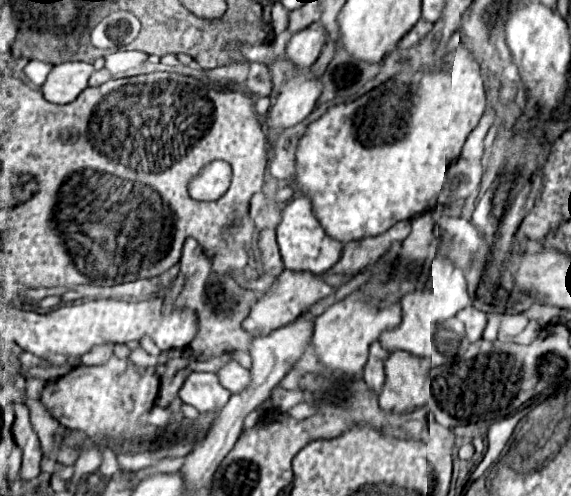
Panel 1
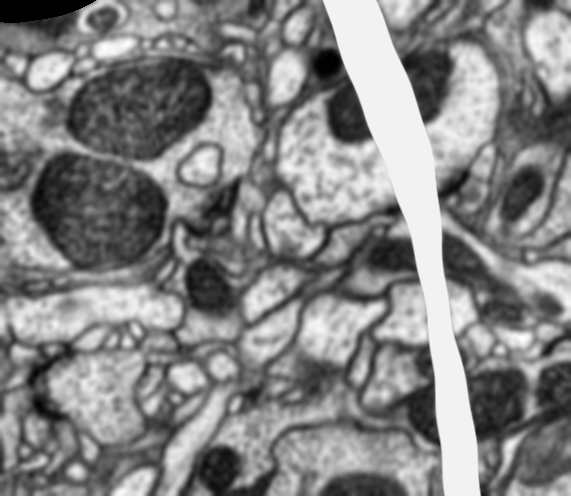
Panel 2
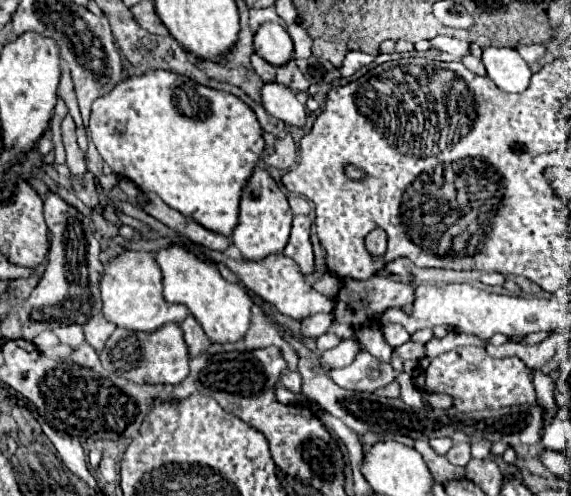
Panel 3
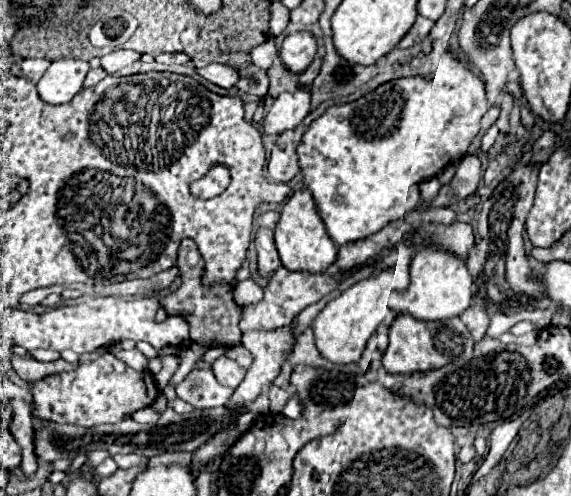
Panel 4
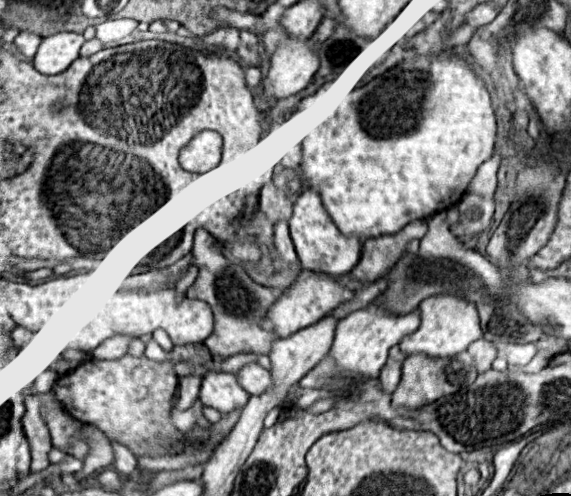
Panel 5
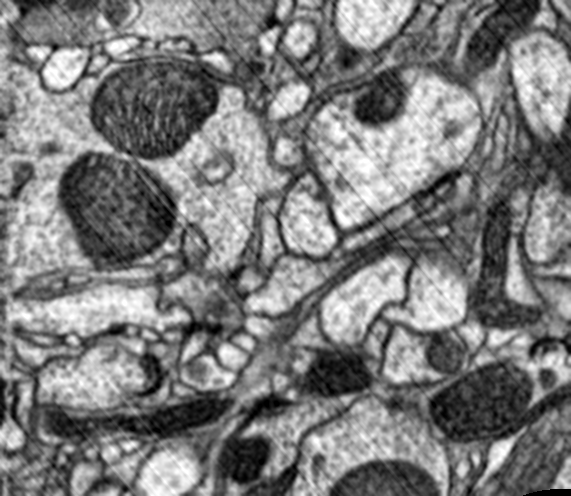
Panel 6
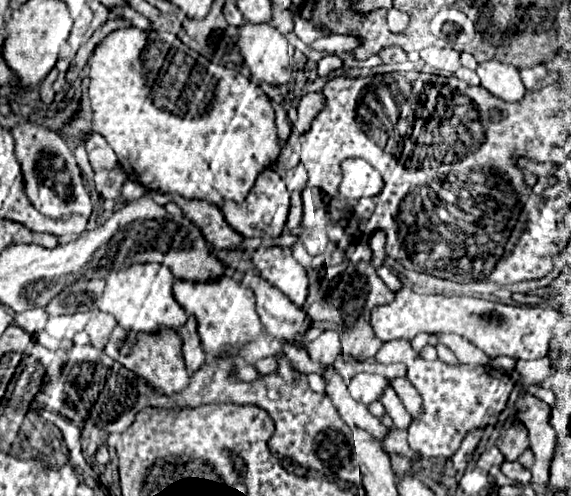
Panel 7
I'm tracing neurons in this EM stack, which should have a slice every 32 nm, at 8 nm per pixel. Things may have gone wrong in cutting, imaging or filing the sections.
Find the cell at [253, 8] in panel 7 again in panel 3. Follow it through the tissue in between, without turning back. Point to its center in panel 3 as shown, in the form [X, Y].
[270, 41]

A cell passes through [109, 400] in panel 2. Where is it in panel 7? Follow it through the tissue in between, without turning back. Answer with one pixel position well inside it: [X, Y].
[456, 400]

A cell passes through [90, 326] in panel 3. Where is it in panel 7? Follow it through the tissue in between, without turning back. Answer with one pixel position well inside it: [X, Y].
[99, 330]

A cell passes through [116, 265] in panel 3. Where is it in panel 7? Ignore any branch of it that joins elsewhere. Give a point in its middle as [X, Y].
[140, 298]

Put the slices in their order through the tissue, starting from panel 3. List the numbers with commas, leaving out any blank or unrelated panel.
3, 6, 4, 1, 5, 2, 7

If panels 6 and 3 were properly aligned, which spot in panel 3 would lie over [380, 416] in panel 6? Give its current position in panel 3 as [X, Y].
[190, 416]

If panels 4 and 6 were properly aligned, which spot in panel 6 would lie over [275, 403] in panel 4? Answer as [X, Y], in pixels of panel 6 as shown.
[279, 388]

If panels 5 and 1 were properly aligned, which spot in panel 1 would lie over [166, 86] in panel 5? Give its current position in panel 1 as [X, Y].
[177, 117]

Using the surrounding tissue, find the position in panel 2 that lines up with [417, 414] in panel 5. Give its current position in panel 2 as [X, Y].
[388, 411]

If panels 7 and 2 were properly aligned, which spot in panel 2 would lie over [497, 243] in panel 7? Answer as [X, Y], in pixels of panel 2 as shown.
[62, 230]

